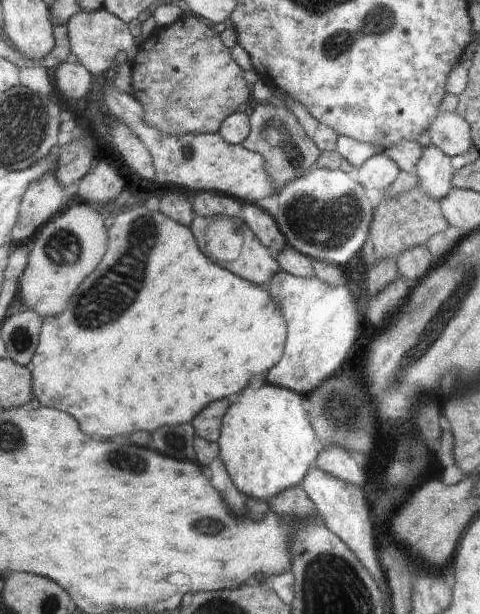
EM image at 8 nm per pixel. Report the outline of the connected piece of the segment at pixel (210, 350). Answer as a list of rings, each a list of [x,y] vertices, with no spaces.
[[[141,204],[135,205],[127,213],[121,213],[117,223],[111,227],[111,243],[109,243],[107,257],[97,267],[97,271],[85,279],[85,283],[81,285],[81,291],[77,291],[77,297],[73,297],[73,303],[69,303],[69,311],[57,317],[45,318],[41,343],[32,361],[35,397],[40,403],[43,401],[43,405],[47,407],[77,415],[77,419],[81,419],[81,425],[85,427],[89,435],[111,439],[115,435],[125,435],[125,433],[135,433],[135,431],[155,433],[163,425],[187,425],[209,403],[225,399],[233,395],[235,391],[240,394],[251,381],[251,377],[263,376],[263,373],[267,373],[283,357],[284,346],[287,345],[287,320],[277,305],[277,299],[269,295],[266,287],[233,275],[233,272],[220,264],[215,265],[213,261],[200,246],[192,228],[165,215],[165,212],[151,210]]]

